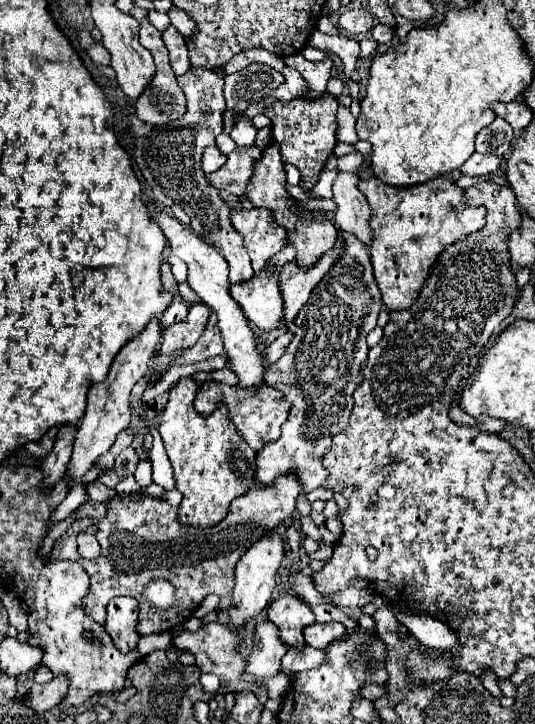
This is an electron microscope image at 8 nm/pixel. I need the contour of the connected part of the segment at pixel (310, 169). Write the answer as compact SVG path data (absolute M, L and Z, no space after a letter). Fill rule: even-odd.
M324 94L314 100L306 98L294 98L290 102L276 100L274 104L264 108L264 114L272 120L272 138L270 142L278 142L282 160L294 164L300 170L300 188L304 192L312 190L320 170L324 168L326 160L332 156L332 150L336 146L336 108L338 102L332 94Z

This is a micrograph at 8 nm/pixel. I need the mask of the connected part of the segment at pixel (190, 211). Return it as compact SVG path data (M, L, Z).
M190 68L184 76L178 76L178 86L186 94L186 114L178 120L172 120L164 126L154 126L146 136L136 140L134 162L138 164L146 184L152 188L154 200L164 206L180 204L184 212L190 216L190 228L196 236L216 246L230 268L230 284L246 282L254 276L250 266L250 258L246 248L242 246L242 236L234 232L230 224L230 208L222 202L220 192L212 188L202 170L202 152L206 146L212 146L216 136L222 132L222 112L226 110L226 102L222 96L224 78L220 78L214 70L208 68Z

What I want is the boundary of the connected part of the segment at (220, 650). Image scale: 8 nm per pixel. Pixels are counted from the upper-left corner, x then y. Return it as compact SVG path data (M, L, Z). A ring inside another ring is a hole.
M210 622L208 626L202 626L198 632L180 630L180 632L172 638L172 644L174 644L178 650L190 650L190 652L196 656L196 660L198 660L198 668L200 668L202 672L216 674L220 680L234 680L234 678L238 678L238 676L244 672L246 660L244 660L244 656L242 656L242 652L240 652L238 634L236 634L234 630L230 630L228 626Z

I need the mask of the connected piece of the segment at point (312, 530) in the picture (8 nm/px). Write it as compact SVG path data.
M302 516L302 518L300 518L300 522L302 522L302 532L304 532L304 536L308 536L308 538L316 540L320 546L324 546L324 544L326 544L326 542L322 540L322 536L320 536L320 532L318 532L318 528L316 528L316 524L312 522L312 518L310 518L310 516Z

